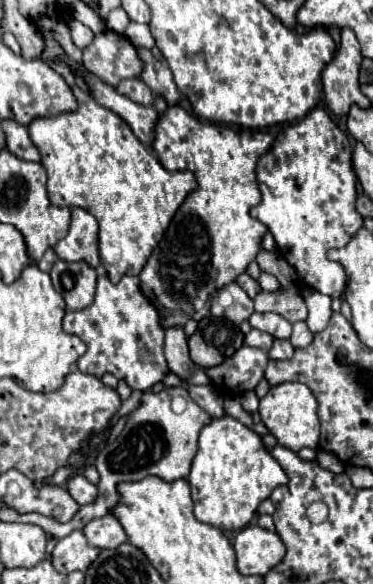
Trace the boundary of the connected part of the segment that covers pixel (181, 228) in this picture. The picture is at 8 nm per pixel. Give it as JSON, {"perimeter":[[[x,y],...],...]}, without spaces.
{"perimeter":[[[171,105],[167,107],[165,113],[159,115],[155,123],[155,141],[153,141],[153,151],[157,153],[157,159],[167,171],[189,169],[195,173],[197,179],[197,189],[187,195],[183,205],[177,209],[165,237],[159,241],[159,255],[155,257],[153,251],[139,275],[141,291],[159,309],[163,327],[185,325],[189,319],[201,321],[203,317],[207,317],[211,307],[211,293],[223,285],[233,283],[237,275],[245,273],[247,265],[259,253],[261,237],[267,233],[267,227],[261,221],[253,219],[249,215],[249,209],[261,201],[261,193],[257,189],[255,165],[257,159],[263,153],[267,153],[271,141],[273,135],[259,129],[229,127],[195,119],[181,105]]]}

